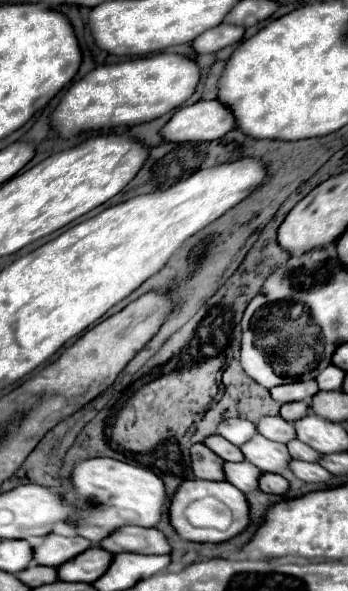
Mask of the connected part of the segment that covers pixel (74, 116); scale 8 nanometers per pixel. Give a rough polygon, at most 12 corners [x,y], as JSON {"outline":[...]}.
{"outline":[[198,62],[102,64],[52,114],[62,138],[142,124],[196,92]]}

